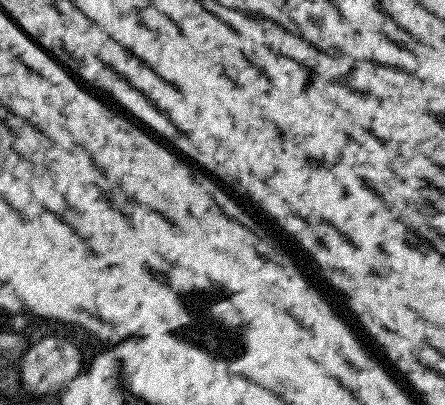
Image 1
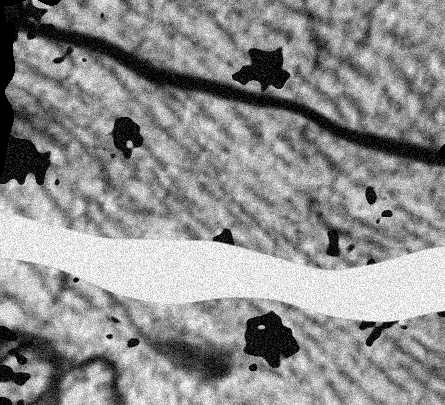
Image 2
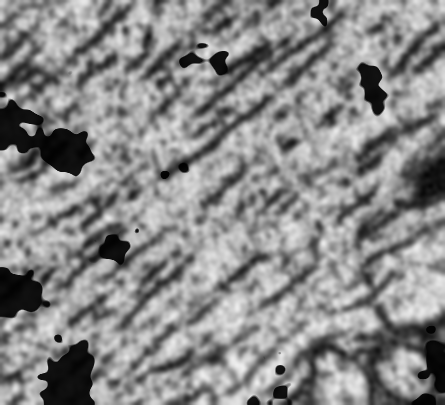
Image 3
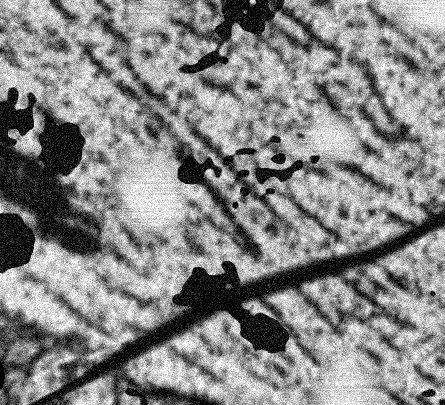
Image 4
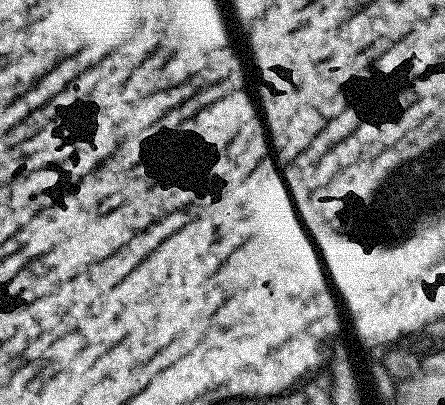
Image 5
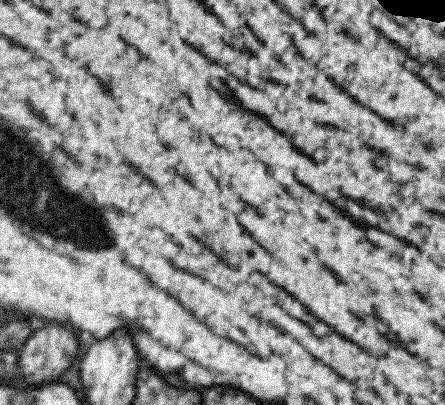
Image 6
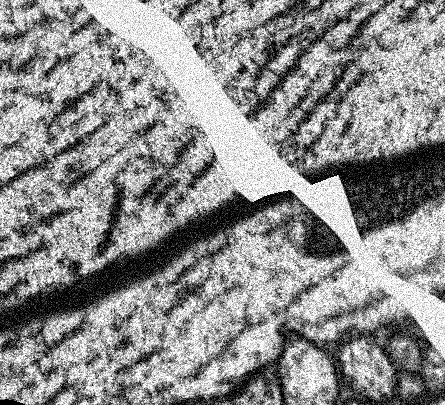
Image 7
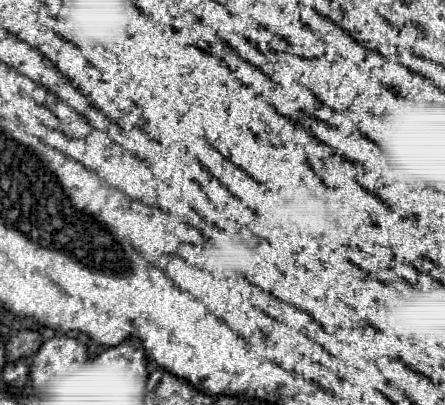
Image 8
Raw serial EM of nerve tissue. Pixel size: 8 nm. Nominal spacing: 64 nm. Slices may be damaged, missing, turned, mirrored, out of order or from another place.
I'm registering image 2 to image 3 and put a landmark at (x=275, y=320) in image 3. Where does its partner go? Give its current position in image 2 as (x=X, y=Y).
(x=154, y=338)

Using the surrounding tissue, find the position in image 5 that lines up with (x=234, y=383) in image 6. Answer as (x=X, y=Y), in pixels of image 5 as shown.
(x=221, y=391)

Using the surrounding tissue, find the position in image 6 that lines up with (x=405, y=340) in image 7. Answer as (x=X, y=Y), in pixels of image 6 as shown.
(x=16, y=323)

